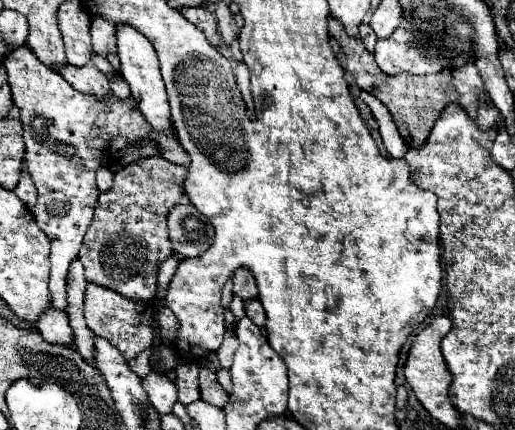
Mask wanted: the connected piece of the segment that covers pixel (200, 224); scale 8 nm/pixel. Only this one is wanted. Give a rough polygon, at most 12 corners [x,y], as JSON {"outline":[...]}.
{"outline":[[190,203],[166,221],[172,249],[200,257],[214,241],[212,223]]}

